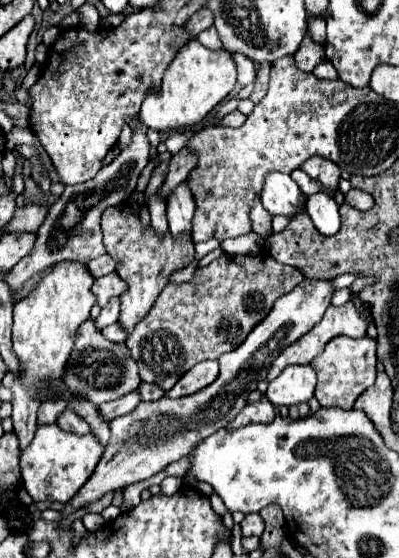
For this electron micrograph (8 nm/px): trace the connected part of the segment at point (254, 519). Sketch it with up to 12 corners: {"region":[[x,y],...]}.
{"region":[[257,512],[241,522],[243,536],[261,536],[263,518]]}

